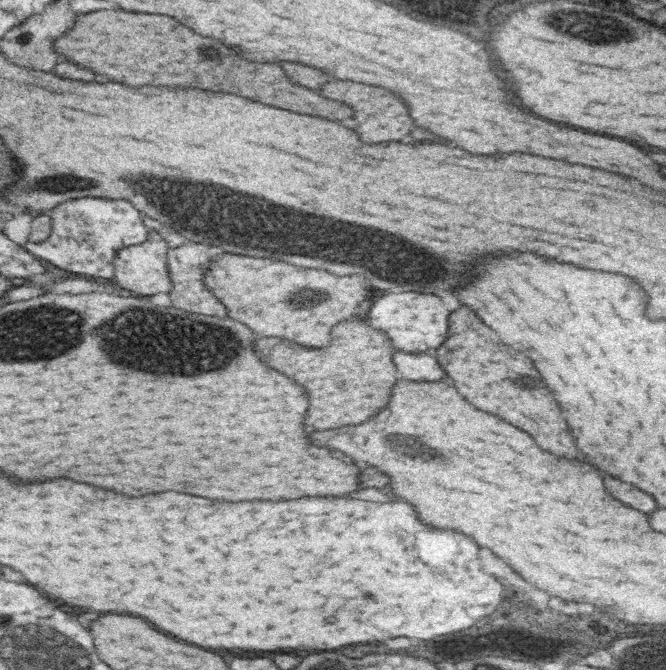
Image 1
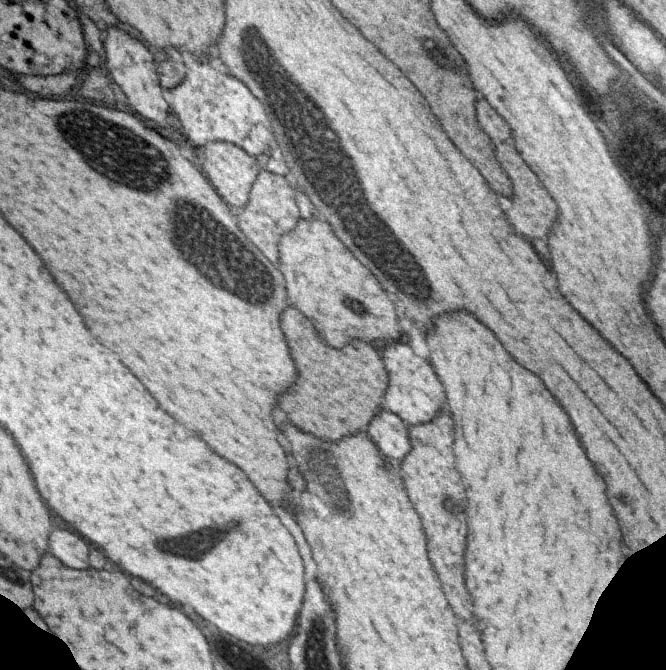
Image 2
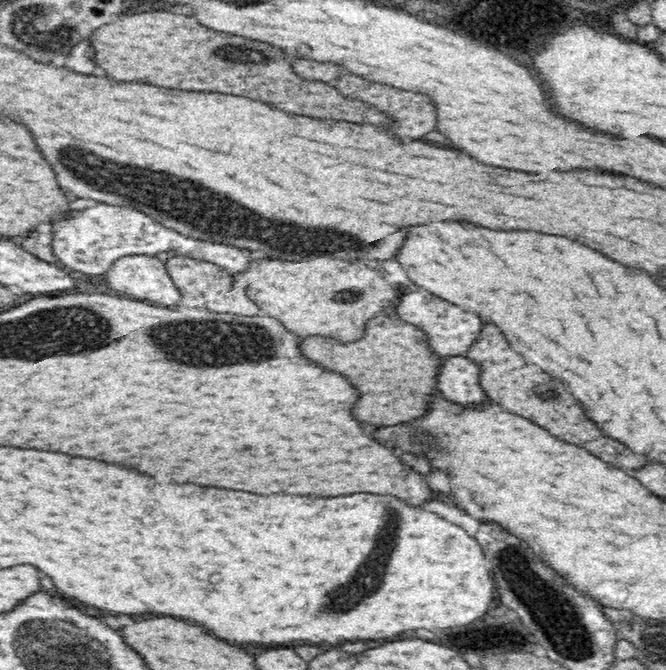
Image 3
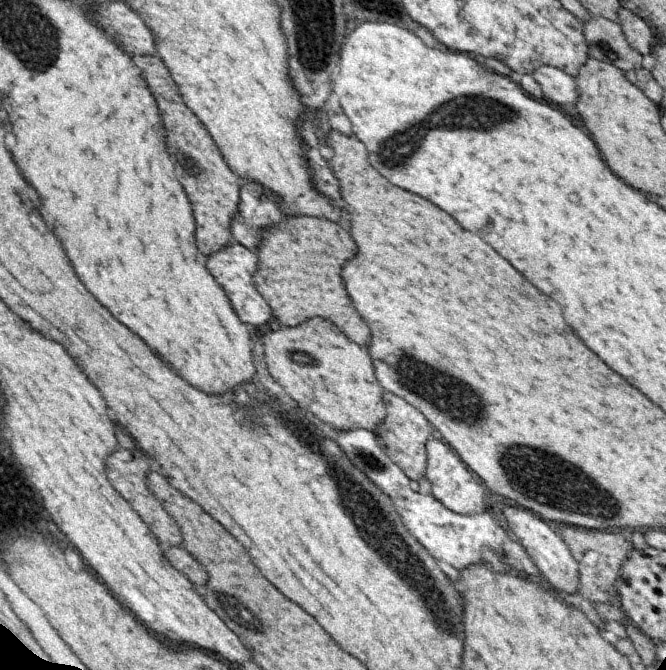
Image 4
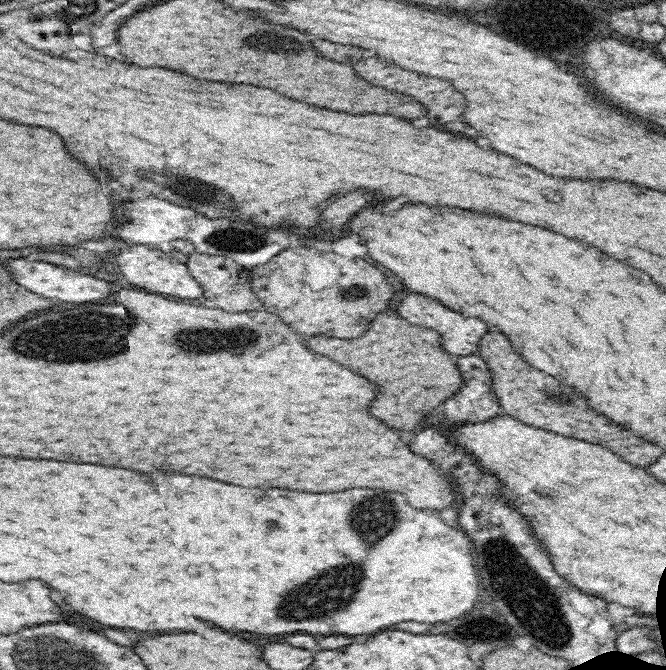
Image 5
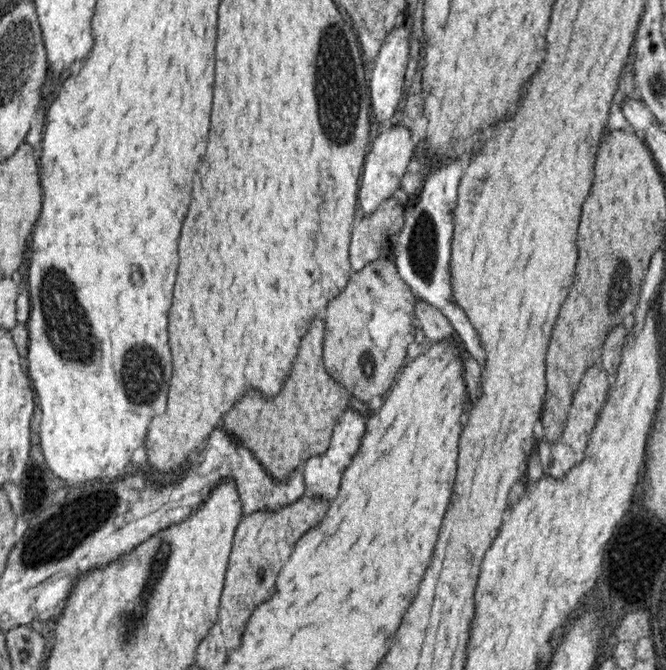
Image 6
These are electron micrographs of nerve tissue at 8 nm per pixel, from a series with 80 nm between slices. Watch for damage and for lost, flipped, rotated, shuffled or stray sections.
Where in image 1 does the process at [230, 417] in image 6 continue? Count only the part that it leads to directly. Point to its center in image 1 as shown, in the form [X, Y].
[347, 384]

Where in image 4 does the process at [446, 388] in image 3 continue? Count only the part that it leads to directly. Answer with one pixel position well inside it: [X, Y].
[257, 208]

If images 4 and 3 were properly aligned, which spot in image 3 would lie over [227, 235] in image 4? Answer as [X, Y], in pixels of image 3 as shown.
[484, 359]

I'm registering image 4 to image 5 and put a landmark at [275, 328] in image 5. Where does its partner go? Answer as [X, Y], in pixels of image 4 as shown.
[380, 365]

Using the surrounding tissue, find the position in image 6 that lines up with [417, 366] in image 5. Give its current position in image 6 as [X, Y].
[295, 421]

